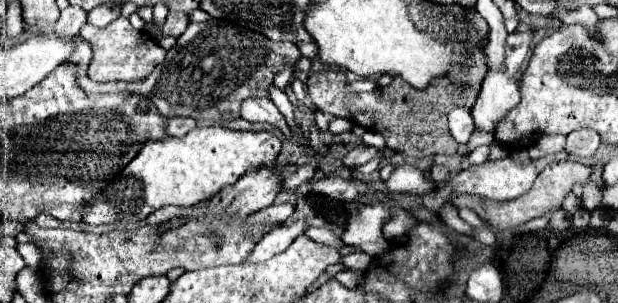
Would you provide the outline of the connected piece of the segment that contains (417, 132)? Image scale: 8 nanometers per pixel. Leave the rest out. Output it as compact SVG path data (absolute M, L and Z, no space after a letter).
M478 50L472 56L468 66L456 66L452 74L438 78L428 86L428 90L416 90L408 86L402 78L394 78L390 86L376 88L372 92L358 92L358 94L344 94L344 76L342 72L320 72L308 78L308 96L316 110L332 116L342 116L358 122L366 130L380 132L386 140L386 146L398 150L406 156L434 156L446 154L454 156L458 152L458 144L454 142L448 130L448 114L454 106L472 106L478 98L482 80L486 76L486 54Z

